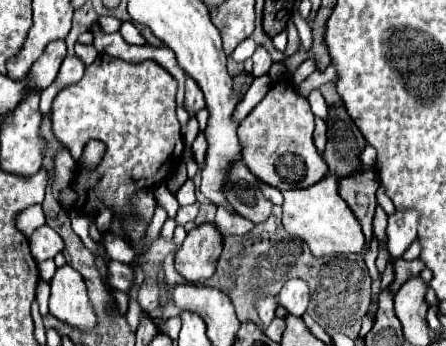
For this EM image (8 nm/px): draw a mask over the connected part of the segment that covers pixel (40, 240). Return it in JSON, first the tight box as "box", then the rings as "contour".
{"box":[29,225,65,263],"contour":[[[49,225],[39,227],[29,237],[29,245],[31,245],[31,253],[33,253],[33,257],[35,257],[37,263],[43,263],[45,259],[53,259],[65,247],[65,243],[59,237],[59,233],[55,233],[55,229],[49,227]]]}

